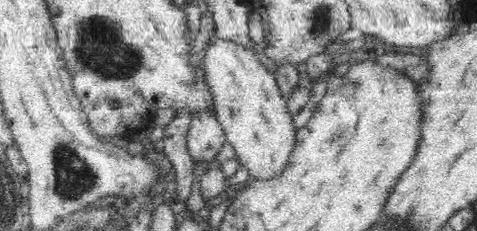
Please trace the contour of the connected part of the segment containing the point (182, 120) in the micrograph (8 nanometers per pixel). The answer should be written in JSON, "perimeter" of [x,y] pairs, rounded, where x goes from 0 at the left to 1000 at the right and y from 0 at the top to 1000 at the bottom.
{"perimeter":[[[371,485],[363,498],[363,519],[354,554],[344,576],[335,632],[342,632],[344,693],[354,701],[365,762],[371,771],[369,861],[375,874],[396,866],[400,848],[400,788],[407,771],[407,714],[411,697],[396,667],[390,619],[390,589],[400,506],[386,485]]]}

